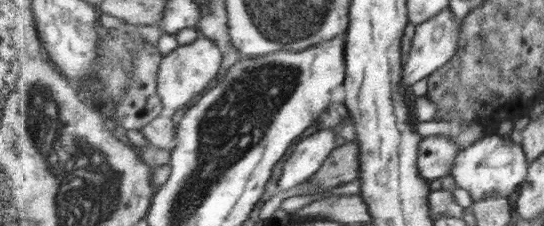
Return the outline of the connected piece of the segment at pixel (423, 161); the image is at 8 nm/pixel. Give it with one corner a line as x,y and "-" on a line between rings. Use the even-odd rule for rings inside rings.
434,134
425,137
421,141
417,161
421,177
432,181
450,176
460,152
460,145
451,141
449,136

